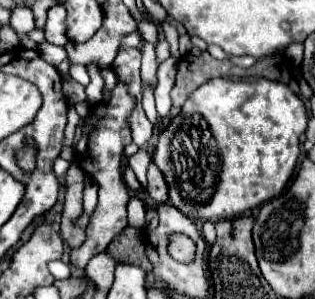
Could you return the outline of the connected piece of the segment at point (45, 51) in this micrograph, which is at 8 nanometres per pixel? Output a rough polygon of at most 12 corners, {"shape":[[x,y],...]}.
{"shape":[[49,42],[39,44],[39,54],[51,64],[67,58],[63,46]]}

